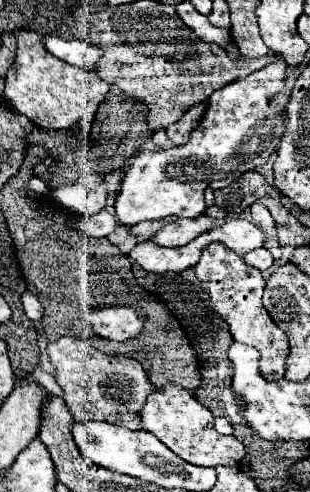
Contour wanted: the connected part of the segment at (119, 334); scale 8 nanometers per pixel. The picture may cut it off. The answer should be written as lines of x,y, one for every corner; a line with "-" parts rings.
125,306
93,310
87,314
87,318
93,324
97,336
113,342
127,342
143,330
143,320
137,316
133,308

